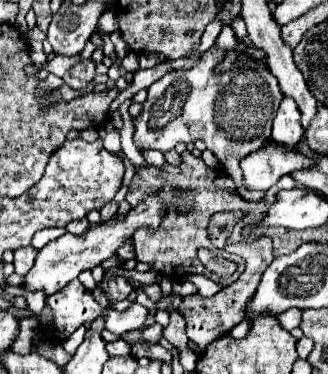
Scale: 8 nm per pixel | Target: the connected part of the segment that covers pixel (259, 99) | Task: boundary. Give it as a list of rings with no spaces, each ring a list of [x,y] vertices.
[[[242,41],[234,51],[238,53],[238,63],[224,73],[214,73],[214,69],[226,57],[226,49],[210,47],[190,69],[170,71],[152,83],[148,87],[144,111],[134,119],[134,143],[138,149],[158,149],[166,153],[178,143],[188,145],[202,141],[226,167],[226,175],[236,181],[240,196],[246,201],[259,201],[265,191],[244,189],[240,161],[270,139],[272,119],[284,95],[268,65],[262,59],[246,55],[246,45]]]

